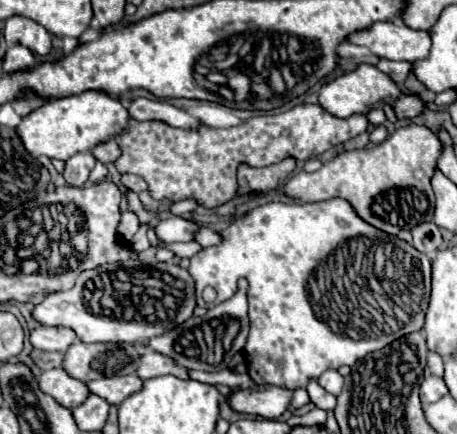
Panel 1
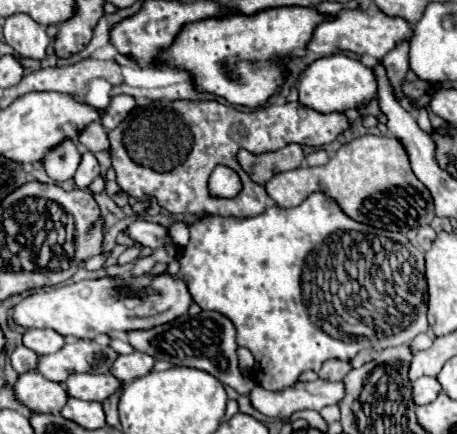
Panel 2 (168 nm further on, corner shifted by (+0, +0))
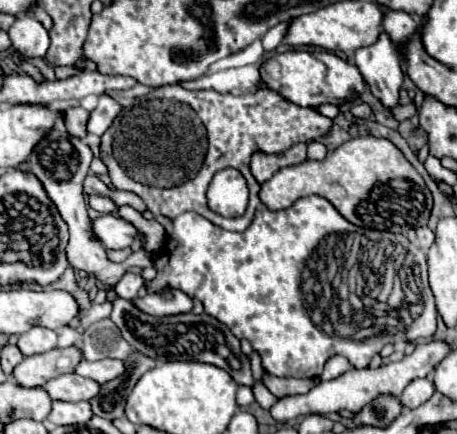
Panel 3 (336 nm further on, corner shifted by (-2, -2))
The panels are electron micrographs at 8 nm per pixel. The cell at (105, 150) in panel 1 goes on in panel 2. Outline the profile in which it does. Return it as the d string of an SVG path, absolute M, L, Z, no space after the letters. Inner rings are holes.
M96 120L96 122L90 122L78 136L78 142L84 144L88 150L92 152L100 152L100 150L108 150L110 142L108 142L108 136L106 136L106 130L102 128L102 122Z

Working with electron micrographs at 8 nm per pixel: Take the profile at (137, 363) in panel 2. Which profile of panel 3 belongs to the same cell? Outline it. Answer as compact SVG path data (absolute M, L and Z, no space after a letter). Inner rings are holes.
M82 360L82 364L78 364L78 368L74 372L80 376L86 376L86 378L92 378L100 384L106 384L106 382L126 374L126 362L124 360L98 360L98 362Z

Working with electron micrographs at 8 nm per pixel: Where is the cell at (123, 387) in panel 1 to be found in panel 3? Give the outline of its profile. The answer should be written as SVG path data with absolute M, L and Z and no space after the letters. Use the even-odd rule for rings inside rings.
M62 374L50 382L46 382L46 392L50 392L52 400L64 400L64 402L80 402L80 400L92 400L100 392L100 384L96 380L78 376L78 374Z

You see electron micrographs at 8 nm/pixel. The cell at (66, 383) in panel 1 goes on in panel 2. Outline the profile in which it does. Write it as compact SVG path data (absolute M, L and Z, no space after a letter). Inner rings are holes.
M38 372L20 374L12 386L16 402L26 406L36 414L58 414L68 400L68 394L62 384L46 380Z

